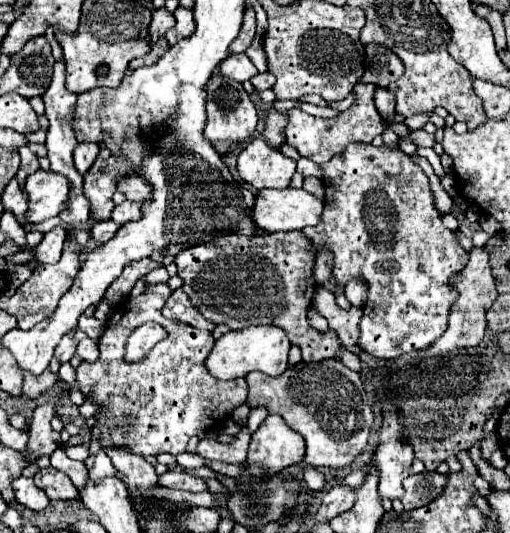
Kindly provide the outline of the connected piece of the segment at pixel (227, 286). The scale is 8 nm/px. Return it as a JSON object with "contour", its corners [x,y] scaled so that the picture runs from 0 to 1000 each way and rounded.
{"contour":[[[541,435],[506,443],[506,454],[494,443],[475,439],[447,439],[420,447],[416,454],[376,462],[357,469],[345,480],[349,518],[365,529],[357,540],[380,574],[400,589],[400,597],[416,600],[420,608],[443,608],[451,619],[471,619],[490,608],[533,608],[561,623],[565,638],[592,657],[596,679],[631,679],[631,675],[663,675],[671,672],[671,645],[655,619],[624,623],[604,604],[604,582],[612,578],[616,552],[620,552],[620,525],[616,525],[616,462],[592,435]]]}

